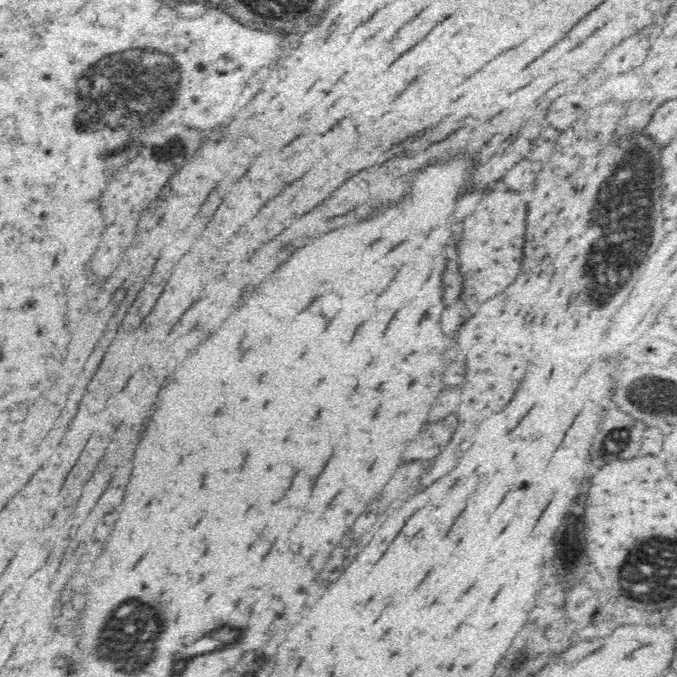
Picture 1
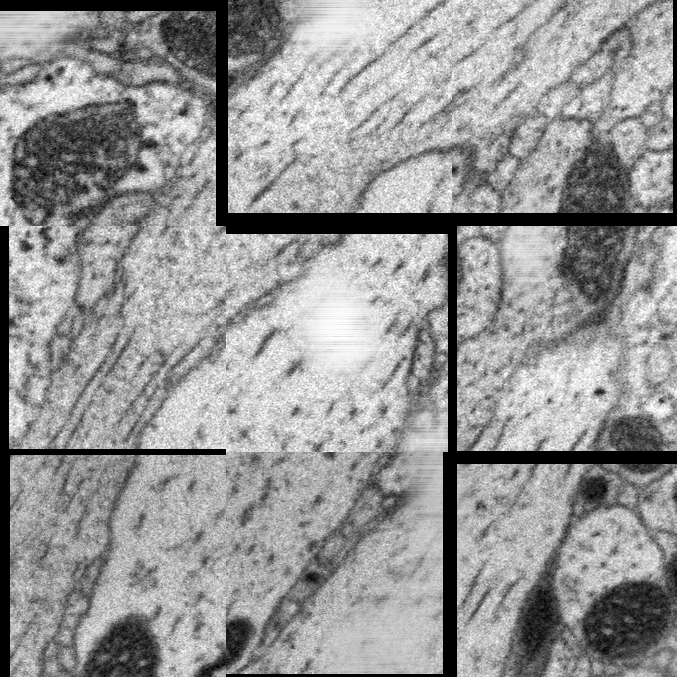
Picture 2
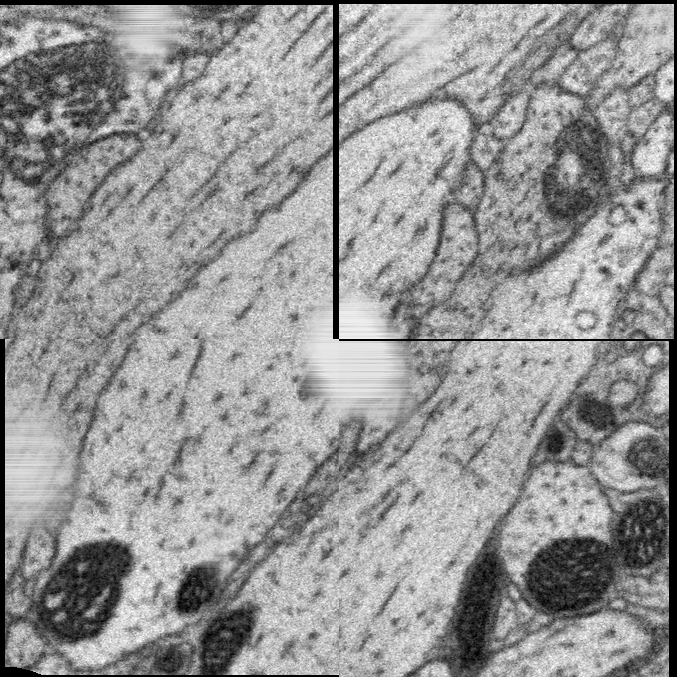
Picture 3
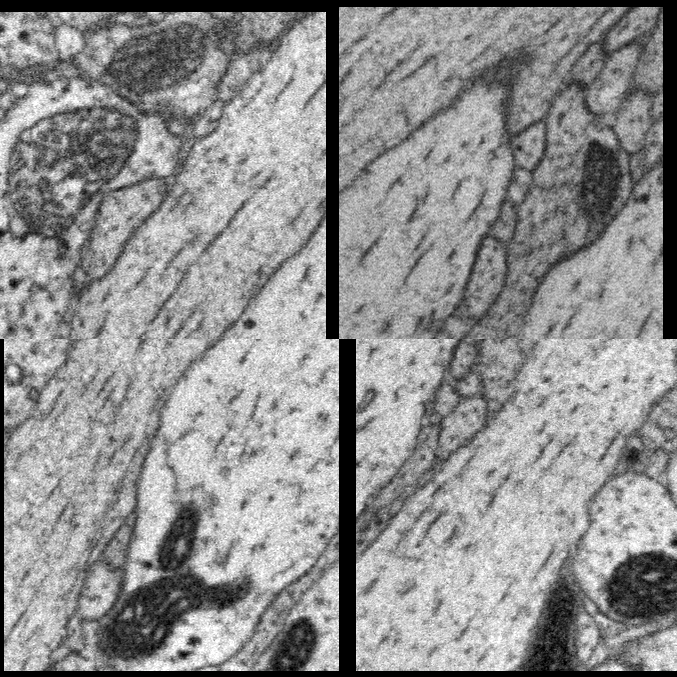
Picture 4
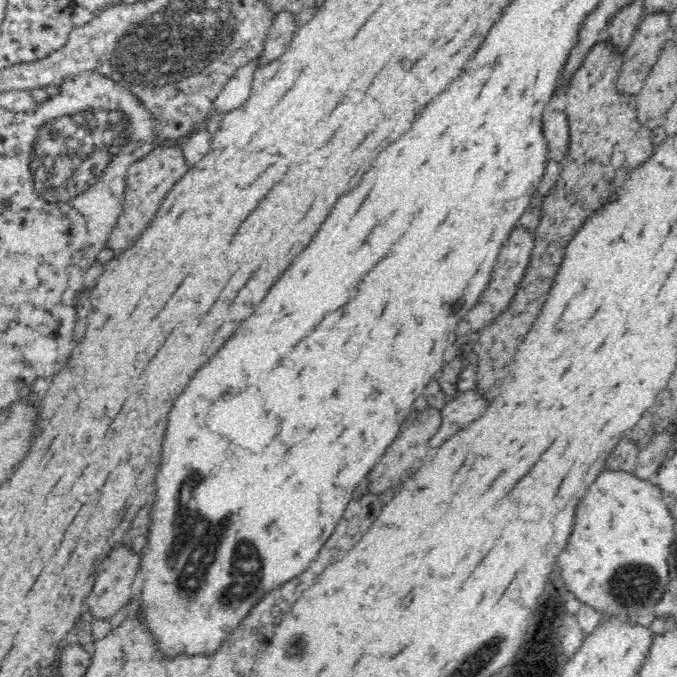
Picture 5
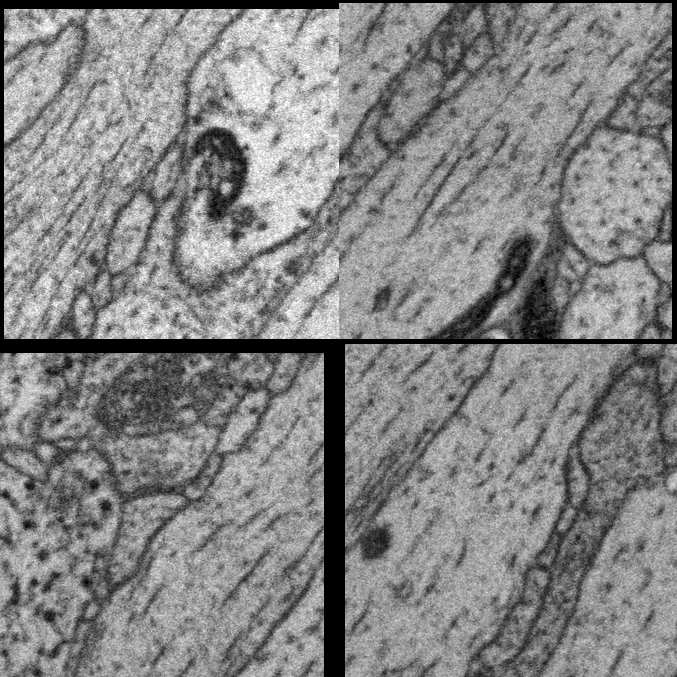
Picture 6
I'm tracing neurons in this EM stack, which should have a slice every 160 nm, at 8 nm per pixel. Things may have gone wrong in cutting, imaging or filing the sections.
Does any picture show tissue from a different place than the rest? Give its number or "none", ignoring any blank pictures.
none

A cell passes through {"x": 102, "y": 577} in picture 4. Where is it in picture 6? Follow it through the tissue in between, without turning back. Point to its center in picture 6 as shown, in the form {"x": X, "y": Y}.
{"x": 128, "y": 237}

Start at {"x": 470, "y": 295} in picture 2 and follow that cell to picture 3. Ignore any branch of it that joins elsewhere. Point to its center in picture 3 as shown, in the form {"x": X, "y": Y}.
{"x": 458, "y": 244}

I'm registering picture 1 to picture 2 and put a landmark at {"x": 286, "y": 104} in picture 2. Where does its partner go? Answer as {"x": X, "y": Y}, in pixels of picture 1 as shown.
{"x": 328, "y": 67}

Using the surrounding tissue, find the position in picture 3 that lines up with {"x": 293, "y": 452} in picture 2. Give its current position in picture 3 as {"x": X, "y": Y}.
{"x": 268, "y": 410}

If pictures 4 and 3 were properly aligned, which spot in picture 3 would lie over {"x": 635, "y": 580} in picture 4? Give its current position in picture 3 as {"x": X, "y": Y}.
{"x": 564, "y": 560}

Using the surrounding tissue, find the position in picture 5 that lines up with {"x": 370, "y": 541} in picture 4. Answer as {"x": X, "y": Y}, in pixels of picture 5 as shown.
{"x": 353, "y": 547}

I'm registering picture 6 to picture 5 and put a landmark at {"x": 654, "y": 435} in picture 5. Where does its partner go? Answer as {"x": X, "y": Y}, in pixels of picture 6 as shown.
{"x": 649, "y": 99}

